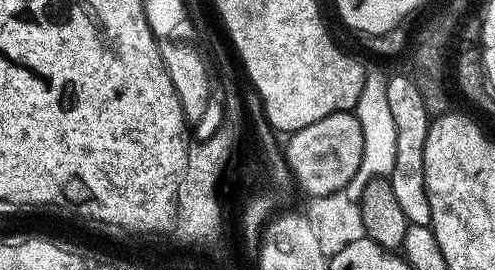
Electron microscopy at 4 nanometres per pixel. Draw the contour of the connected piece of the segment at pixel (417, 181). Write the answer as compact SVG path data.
M409 73L388 77L388 105L396 123L396 164L388 176L392 193L411 226L429 226L432 208L428 204L428 192L424 184L424 140L428 140L428 128L432 121L426 110L424 96Z

